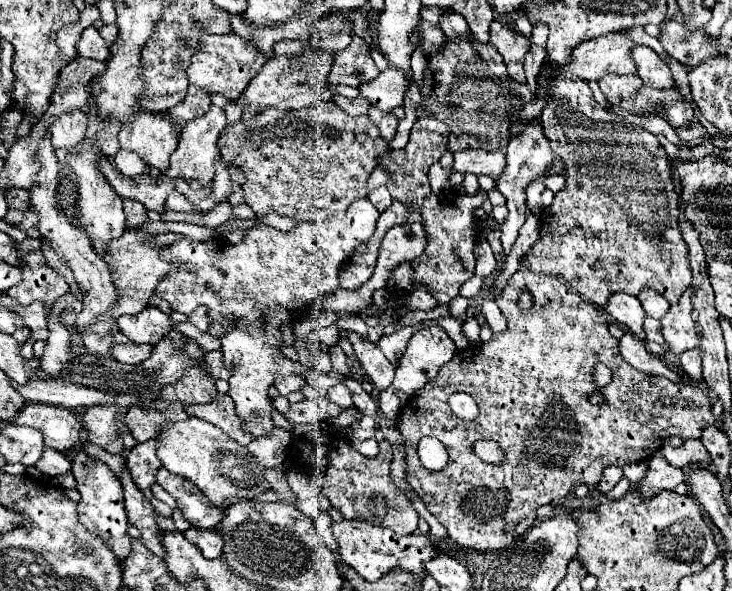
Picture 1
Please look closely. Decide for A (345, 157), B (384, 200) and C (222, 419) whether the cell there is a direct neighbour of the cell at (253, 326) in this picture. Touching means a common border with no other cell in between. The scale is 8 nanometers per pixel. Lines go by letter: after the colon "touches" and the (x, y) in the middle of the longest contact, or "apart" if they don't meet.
A: touches (335, 216)
B: touches (372, 204)
C: touches (238, 416)

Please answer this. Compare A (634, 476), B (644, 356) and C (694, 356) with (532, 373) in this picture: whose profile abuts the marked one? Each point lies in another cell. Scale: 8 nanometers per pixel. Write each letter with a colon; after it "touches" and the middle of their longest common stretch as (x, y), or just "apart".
A: touches (634, 461)
B: touches (644, 372)
C: touches (694, 383)

